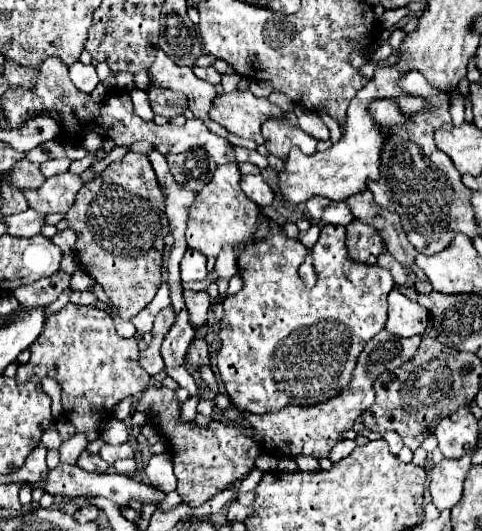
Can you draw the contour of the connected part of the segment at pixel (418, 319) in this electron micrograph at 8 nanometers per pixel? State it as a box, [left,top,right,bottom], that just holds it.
[385,289,429,337]

